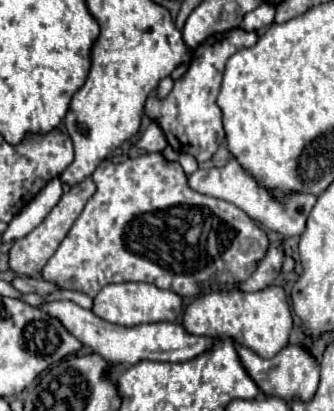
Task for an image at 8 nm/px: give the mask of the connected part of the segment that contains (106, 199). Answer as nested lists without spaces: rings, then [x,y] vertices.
[[[163,152],[143,154],[119,164],[103,160],[91,180],[97,186],[95,194],[87,200],[81,216],[41,270],[41,276],[59,288],[83,292],[93,298],[107,284],[131,280],[149,282],[157,288],[167,288],[191,298],[213,284],[247,280],[267,254],[267,234],[255,226],[245,212],[241,212],[235,204],[195,192],[189,186],[181,164],[165,160]]]

